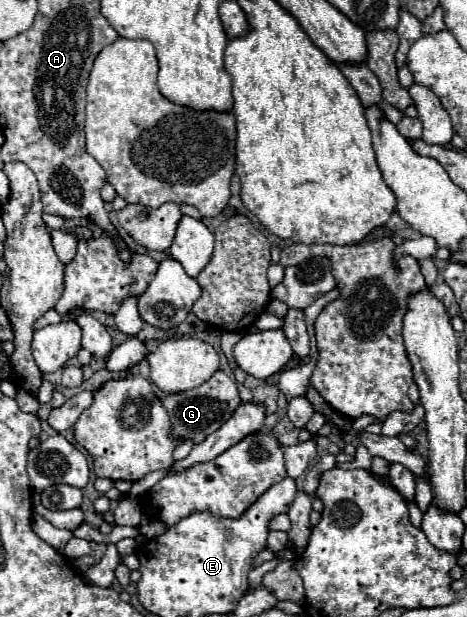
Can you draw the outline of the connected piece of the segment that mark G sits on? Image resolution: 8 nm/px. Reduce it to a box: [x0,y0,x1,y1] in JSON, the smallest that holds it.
[161,371,241,443]

